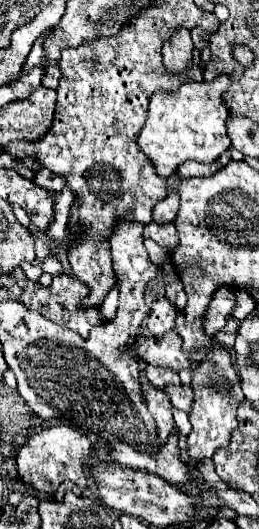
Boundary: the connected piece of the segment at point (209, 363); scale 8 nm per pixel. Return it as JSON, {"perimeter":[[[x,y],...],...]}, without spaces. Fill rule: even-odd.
{"perimeter":[[[179,310],[179,318],[177,318],[175,328],[183,338],[185,352],[189,352],[189,350],[205,350],[207,352],[205,360],[201,360],[201,364],[195,364],[191,368],[191,372],[193,372],[191,386],[195,390],[195,402],[193,402],[193,408],[189,412],[189,422],[193,428],[187,436],[187,446],[189,446],[187,450],[189,450],[189,456],[199,462],[199,460],[211,458],[219,448],[229,446],[231,432],[235,432],[239,426],[235,414],[237,414],[239,402],[243,400],[243,392],[239,386],[241,380],[233,368],[231,348],[217,342],[213,336],[207,336],[203,322],[181,324],[181,316],[183,316],[183,310]]]}

